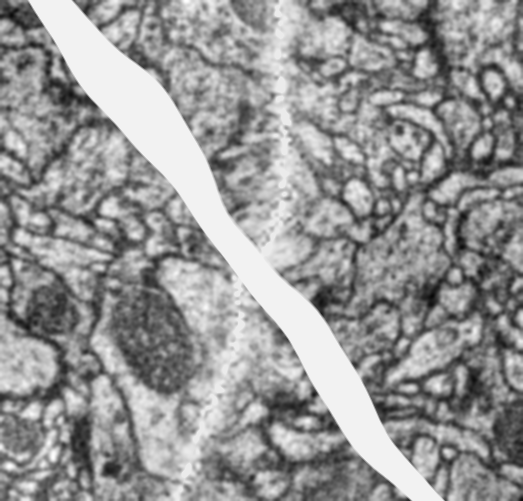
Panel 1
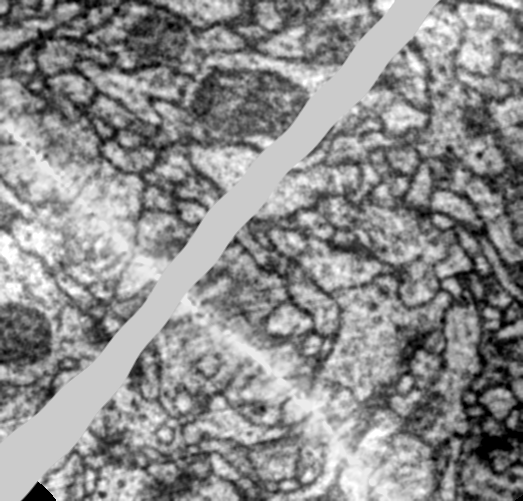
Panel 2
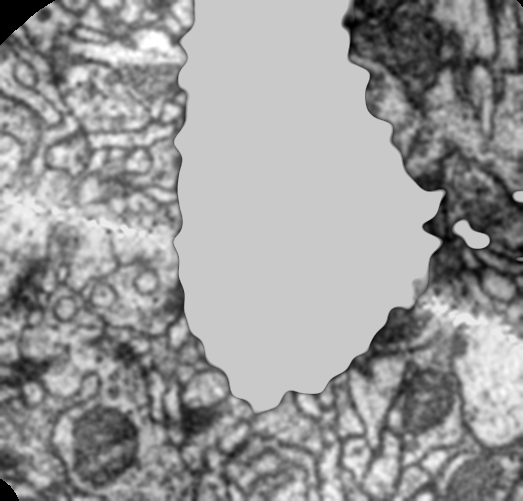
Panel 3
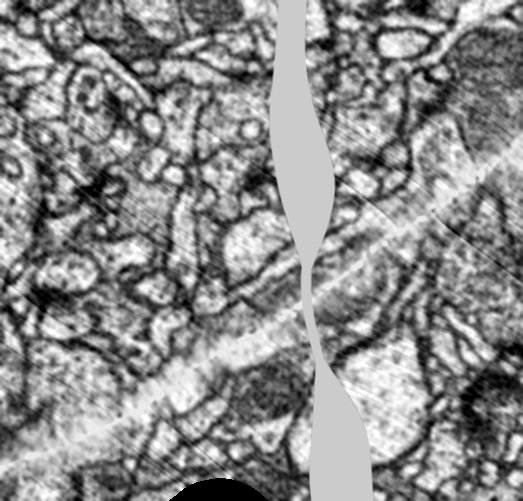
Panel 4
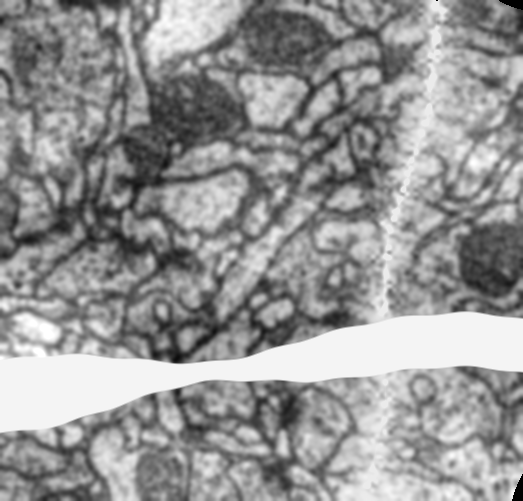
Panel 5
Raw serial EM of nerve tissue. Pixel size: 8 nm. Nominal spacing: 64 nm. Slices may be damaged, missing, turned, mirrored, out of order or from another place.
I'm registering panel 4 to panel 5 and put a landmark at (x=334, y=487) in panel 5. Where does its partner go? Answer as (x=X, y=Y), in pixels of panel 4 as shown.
(x=48, y=54)

